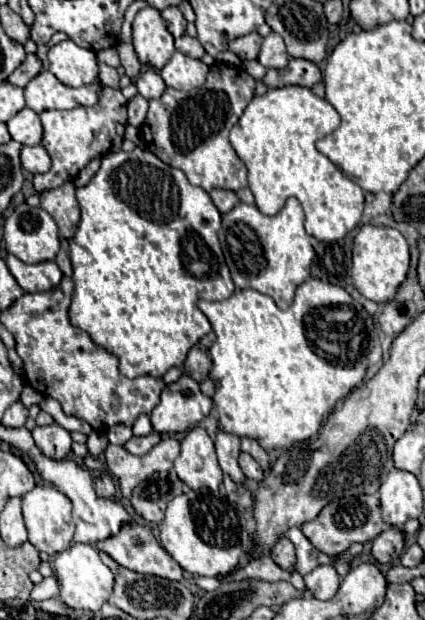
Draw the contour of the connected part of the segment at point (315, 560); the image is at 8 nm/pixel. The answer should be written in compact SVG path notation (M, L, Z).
M288 528L284 532L284 536L296 546L296 570L306 576L308 572L312 572L316 566L322 566L322 564L334 564L336 562L336 556L328 556L328 554L322 554L318 552L310 540L300 532L300 528Z

